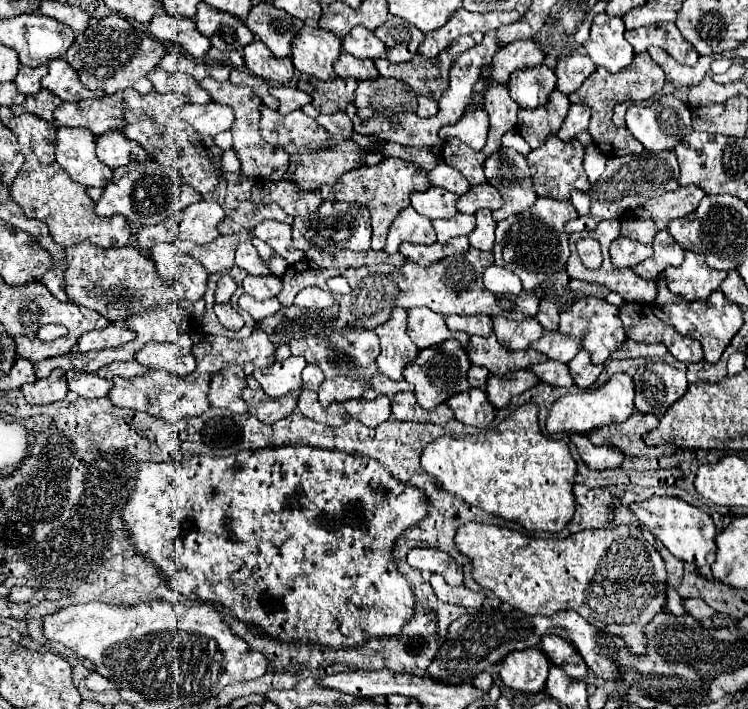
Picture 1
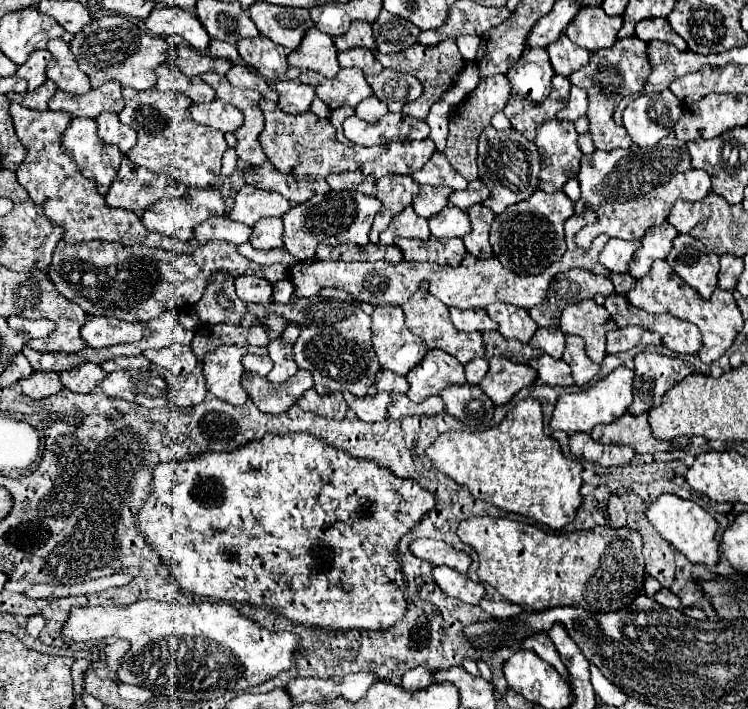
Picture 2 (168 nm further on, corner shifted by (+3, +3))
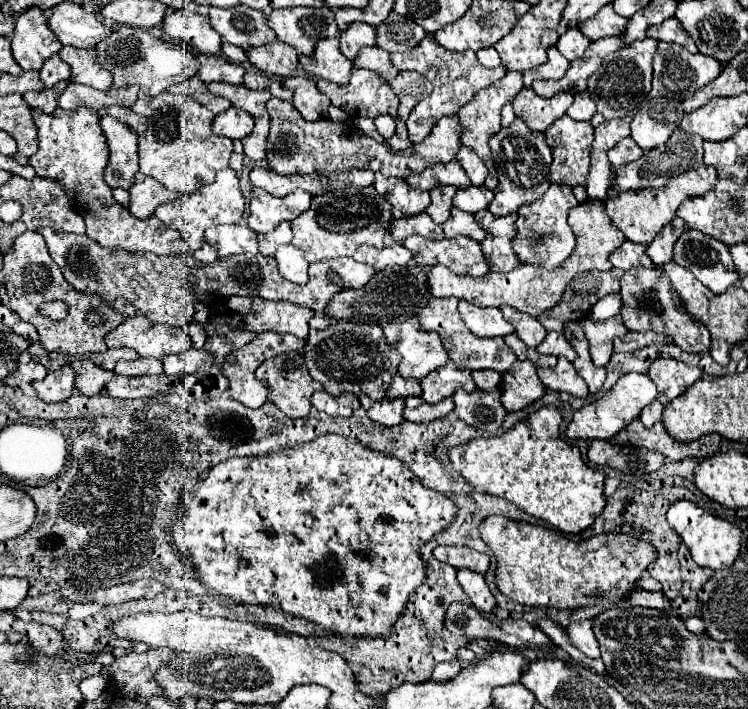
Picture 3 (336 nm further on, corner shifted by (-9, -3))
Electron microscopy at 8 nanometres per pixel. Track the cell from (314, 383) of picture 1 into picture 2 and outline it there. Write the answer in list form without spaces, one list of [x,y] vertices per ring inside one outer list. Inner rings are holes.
[[[299,369],[294,377],[284,383],[270,383],[266,377],[256,373],[244,373],[242,387],[262,413],[286,413],[304,395],[304,391],[314,387],[314,379],[310,371],[304,369]]]

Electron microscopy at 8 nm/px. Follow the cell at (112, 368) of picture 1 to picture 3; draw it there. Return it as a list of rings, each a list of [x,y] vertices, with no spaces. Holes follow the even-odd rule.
[[[136,359],[136,361],[120,361],[114,367],[116,375],[128,375],[128,377],[136,377],[136,375],[160,375],[162,371],[162,363],[160,359]]]

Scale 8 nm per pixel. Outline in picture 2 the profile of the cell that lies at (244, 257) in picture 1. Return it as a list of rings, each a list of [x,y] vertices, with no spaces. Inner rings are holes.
[[[60,241],[52,253],[48,275],[54,287],[72,303],[80,305],[88,315],[110,315],[122,321],[150,321],[164,311],[192,307],[200,301],[210,277],[216,271],[240,275],[258,275],[268,283],[284,279],[284,265],[258,265],[242,257],[232,243],[214,241],[198,247],[192,255],[176,255],[172,251],[150,249],[142,245],[124,247],[122,243],[84,241],[68,245]]]

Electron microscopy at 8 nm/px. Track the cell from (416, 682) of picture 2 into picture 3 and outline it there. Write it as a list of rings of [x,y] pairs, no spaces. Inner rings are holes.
[[[452,659],[452,661],[442,661],[442,663],[438,663],[436,667],[434,667],[434,671],[432,671],[432,681],[448,681],[448,679],[452,679],[456,673],[460,673],[460,661],[458,659]]]

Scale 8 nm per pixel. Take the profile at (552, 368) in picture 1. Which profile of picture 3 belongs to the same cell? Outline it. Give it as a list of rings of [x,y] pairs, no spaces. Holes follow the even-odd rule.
[[[560,357],[552,369],[540,369],[538,377],[552,391],[564,391],[574,397],[588,397],[590,393],[584,379],[576,373],[574,365],[564,357]]]

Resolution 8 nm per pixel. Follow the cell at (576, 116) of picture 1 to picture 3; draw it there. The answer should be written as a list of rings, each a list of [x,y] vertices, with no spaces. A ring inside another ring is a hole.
[[[588,91],[576,93],[576,99],[574,99],[574,103],[570,105],[568,115],[570,115],[572,119],[576,119],[576,121],[590,121],[594,113],[596,113],[596,103],[592,101],[590,93],[588,93]]]

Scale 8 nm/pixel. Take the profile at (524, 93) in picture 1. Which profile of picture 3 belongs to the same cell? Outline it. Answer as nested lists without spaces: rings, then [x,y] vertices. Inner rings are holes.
[[[556,47],[548,49],[548,59],[544,65],[538,65],[536,69],[524,73],[524,87],[530,87],[536,79],[542,81],[558,81],[564,77],[566,69],[568,69],[568,59],[564,59]]]

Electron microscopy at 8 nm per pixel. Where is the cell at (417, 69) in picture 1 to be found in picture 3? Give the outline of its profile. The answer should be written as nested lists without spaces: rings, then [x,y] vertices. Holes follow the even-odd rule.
[[[426,35],[424,41],[418,47],[414,47],[414,49],[410,49],[406,53],[392,53],[390,59],[392,59],[392,65],[396,65],[398,71],[416,71],[416,73],[424,75],[434,85],[432,97],[424,99],[420,105],[416,105],[416,109],[410,113],[410,117],[406,121],[408,137],[410,137],[412,143],[420,143],[430,133],[430,129],[440,121],[440,117],[444,117],[444,115],[456,115],[458,109],[462,105],[466,105],[468,101],[472,101],[472,97],[482,87],[488,87],[488,85],[496,83],[500,77],[506,75],[506,69],[502,65],[496,67],[496,69],[482,67],[478,63],[474,51],[456,53],[456,51],[442,49],[434,41],[434,35]]]

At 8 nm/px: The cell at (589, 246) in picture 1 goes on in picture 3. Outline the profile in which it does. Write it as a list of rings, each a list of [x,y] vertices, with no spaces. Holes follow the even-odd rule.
[[[696,165],[696,167],[688,169],[686,173],[672,177],[660,189],[642,189],[642,191],[632,191],[632,193],[620,193],[612,199],[606,199],[604,207],[612,221],[612,227],[620,229],[628,241],[648,245],[662,231],[662,227],[668,225],[672,221],[672,217],[676,217],[676,211],[684,201],[688,201],[696,195],[708,193],[708,189],[712,189],[712,185],[716,185],[716,181],[718,181],[718,173],[714,167]]]

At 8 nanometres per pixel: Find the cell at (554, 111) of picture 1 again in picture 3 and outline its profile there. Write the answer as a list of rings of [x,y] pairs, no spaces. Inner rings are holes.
[[[522,89],[512,101],[514,113],[524,119],[530,129],[546,131],[556,119],[566,115],[566,109],[572,105],[572,93],[556,93],[550,99],[542,99],[534,93],[534,89]]]

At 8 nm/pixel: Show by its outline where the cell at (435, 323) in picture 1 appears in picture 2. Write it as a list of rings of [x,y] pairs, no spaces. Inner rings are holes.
[[[420,287],[404,305],[404,315],[406,315],[406,327],[422,337],[430,349],[444,349],[446,353],[450,353],[452,357],[456,357],[462,365],[470,363],[476,357],[484,357],[486,349],[484,349],[484,341],[482,341],[482,333],[464,333],[464,331],[456,331],[456,327],[450,321],[448,315],[448,307],[444,307],[442,301],[438,301],[434,295],[430,295],[424,287]]]

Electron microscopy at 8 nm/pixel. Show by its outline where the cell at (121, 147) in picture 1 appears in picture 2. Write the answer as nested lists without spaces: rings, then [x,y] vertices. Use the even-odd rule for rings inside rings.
[[[102,113],[96,117],[98,121],[98,135],[102,141],[118,145],[120,151],[130,151],[136,145],[136,131],[130,125],[124,125],[118,119],[118,113]]]

